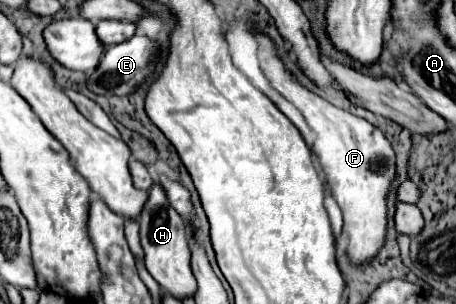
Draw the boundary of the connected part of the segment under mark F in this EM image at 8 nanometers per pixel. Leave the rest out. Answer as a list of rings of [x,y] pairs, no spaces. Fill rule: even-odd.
[[[256,33],[258,59],[270,85],[284,95],[306,119],[316,133],[314,149],[322,163],[326,177],[334,183],[332,195],[344,217],[344,231],[348,235],[348,255],[352,261],[368,261],[380,251],[386,235],[386,191],[394,179],[394,151],[384,133],[368,121],[330,105],[326,99],[304,89],[290,73],[286,73],[280,57],[276,55],[270,37]]]

